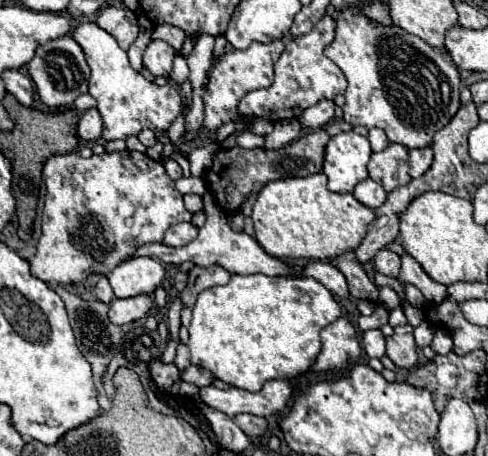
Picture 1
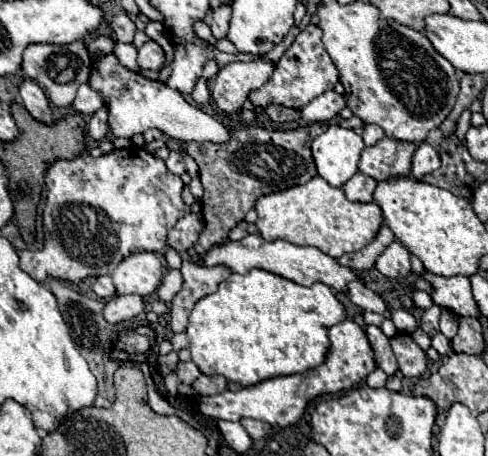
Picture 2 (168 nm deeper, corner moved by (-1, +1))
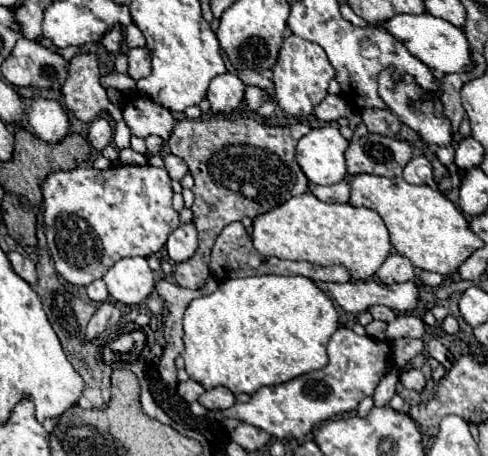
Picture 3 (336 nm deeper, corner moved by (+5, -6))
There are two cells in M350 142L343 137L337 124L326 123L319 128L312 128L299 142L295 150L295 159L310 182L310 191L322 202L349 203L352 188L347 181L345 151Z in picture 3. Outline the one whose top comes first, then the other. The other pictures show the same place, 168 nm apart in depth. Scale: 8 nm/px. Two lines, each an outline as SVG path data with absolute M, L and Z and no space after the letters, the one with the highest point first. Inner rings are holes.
M326 123L299 140L295 159L310 183L330 186L347 177L345 151L349 144L337 124Z
M347 179L341 180L337 184L330 186L317 186L313 183L309 185L310 191L322 200L322 202L345 204L349 203L352 188Z

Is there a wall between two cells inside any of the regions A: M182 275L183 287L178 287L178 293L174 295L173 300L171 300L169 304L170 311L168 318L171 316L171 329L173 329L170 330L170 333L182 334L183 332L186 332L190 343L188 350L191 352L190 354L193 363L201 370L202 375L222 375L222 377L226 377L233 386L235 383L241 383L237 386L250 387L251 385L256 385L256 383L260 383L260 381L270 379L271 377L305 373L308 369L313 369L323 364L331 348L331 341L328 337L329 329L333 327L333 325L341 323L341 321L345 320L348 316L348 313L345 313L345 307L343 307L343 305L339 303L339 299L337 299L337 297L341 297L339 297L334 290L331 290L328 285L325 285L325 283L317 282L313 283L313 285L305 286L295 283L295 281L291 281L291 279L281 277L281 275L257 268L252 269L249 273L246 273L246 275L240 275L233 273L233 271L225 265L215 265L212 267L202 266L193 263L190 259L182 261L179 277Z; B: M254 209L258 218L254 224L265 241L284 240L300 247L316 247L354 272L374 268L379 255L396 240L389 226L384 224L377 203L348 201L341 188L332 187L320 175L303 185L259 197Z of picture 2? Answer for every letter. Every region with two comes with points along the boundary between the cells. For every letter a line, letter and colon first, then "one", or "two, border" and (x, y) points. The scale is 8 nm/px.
A: two, border (233, 273), (223, 280), (214, 292), (203, 296), (192, 307), (186, 331)
B: two, border (384, 224), (376, 234), (376, 237), (368, 244), (354, 252), (341, 254), (335, 259)

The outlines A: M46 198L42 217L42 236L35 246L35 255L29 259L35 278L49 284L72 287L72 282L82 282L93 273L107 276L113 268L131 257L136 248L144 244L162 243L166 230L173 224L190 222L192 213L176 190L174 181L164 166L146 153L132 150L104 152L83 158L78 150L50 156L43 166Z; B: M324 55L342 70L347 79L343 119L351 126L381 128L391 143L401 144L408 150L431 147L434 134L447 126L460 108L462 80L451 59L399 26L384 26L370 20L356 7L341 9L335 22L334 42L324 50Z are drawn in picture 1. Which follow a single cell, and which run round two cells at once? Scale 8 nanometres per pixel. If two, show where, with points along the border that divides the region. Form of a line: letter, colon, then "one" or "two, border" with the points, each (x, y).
A: one
B: one

